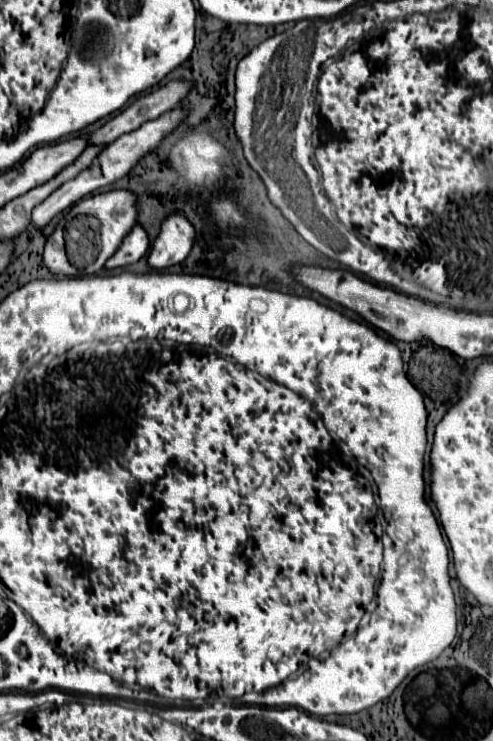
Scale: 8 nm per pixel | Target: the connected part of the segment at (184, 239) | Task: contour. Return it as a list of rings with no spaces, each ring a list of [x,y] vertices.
[[[182,211],[170,213],[160,227],[160,235],[156,237],[148,263],[150,267],[164,269],[184,261],[194,243],[194,227],[186,219]]]

